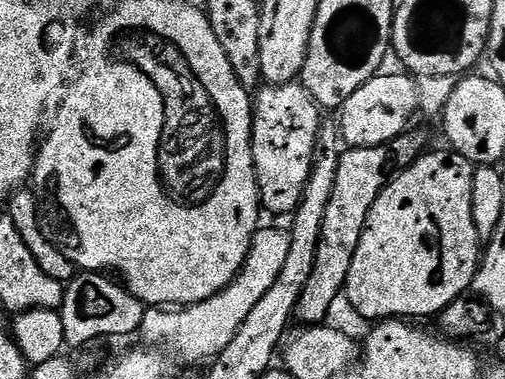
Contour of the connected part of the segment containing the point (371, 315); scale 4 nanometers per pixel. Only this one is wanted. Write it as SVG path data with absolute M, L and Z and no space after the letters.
M453 149L445 150L434 152L431 150L419 157L410 167L401 168L387 182L380 197L376 197L376 201L368 213L368 221L364 225L364 233L360 237L360 245L356 249L356 257L352 257L352 269L348 269L348 281L344 292L349 301L352 301L353 308L362 313L368 320L385 321L395 317L414 317L410 315L431 315L434 317L452 305L454 301L465 296L474 286L474 278L484 254L484 243L478 237L476 221L472 217L472 177L474 176L475 164L469 163L463 155L458 154Z

